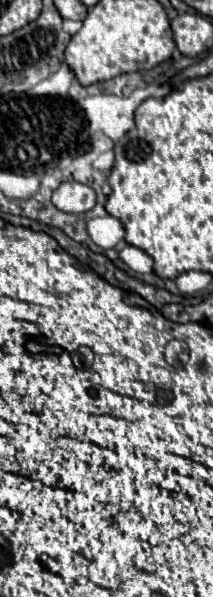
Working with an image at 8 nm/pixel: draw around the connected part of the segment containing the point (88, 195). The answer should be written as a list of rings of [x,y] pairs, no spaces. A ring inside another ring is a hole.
[[[64,182],[52,194],[52,204],[62,212],[88,212],[96,204],[96,194],[90,186],[80,182]]]

